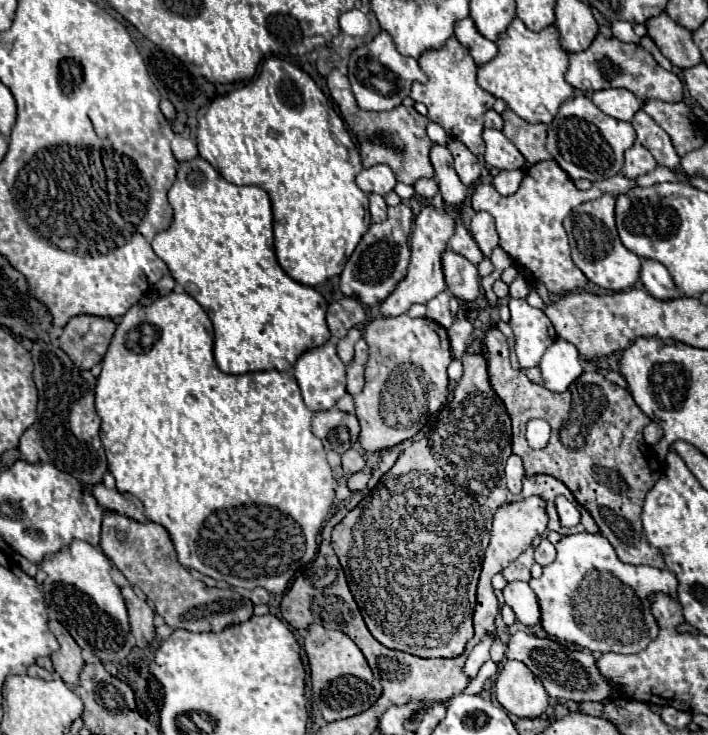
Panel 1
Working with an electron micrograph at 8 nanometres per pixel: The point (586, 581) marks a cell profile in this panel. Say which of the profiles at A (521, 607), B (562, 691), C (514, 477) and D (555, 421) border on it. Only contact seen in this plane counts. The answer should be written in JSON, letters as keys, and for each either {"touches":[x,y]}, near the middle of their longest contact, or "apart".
{"A":{"touches":[537,600]},"B":{"touches":[555,638]},"C":"apart","D":{"touches":[624,561]}}

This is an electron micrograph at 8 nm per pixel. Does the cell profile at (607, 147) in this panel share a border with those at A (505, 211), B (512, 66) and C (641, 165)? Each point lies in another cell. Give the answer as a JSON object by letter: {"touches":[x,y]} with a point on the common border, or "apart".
{"A":{"touches":[563,170]},"B":{"touches":[559,107]},"C":{"touches":[624,156]}}

